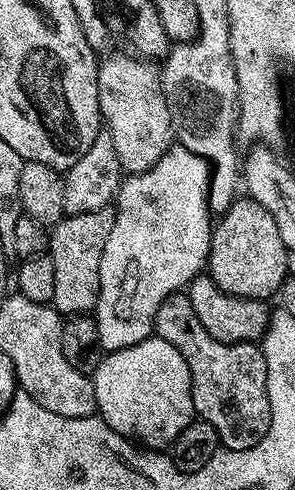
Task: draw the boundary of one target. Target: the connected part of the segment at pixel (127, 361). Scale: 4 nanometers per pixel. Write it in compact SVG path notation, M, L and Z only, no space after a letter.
M152 336L129 348L104 353L100 357L93 381L95 383L95 409L98 417L103 418L105 424L113 428L113 432L117 432L126 440L138 440L144 447L170 447L175 437L196 417L191 395L189 364L185 364L185 356L181 356L177 347L169 344L169 340L164 338Z

